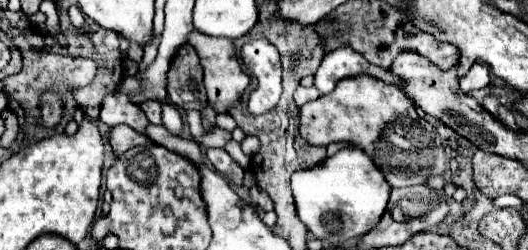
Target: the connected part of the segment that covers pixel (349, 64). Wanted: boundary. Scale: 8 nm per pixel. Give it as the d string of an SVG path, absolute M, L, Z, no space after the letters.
M341 47L323 57L323 61L315 73L315 87L319 89L321 95L325 95L335 89L337 81L341 81L345 77L357 77L357 75L371 75L381 81L387 81L389 85L397 85L401 89L405 89L405 85L407 85L405 79L395 77L395 73L391 73L389 69L381 69L381 67L365 61L365 57L361 57L351 47Z

